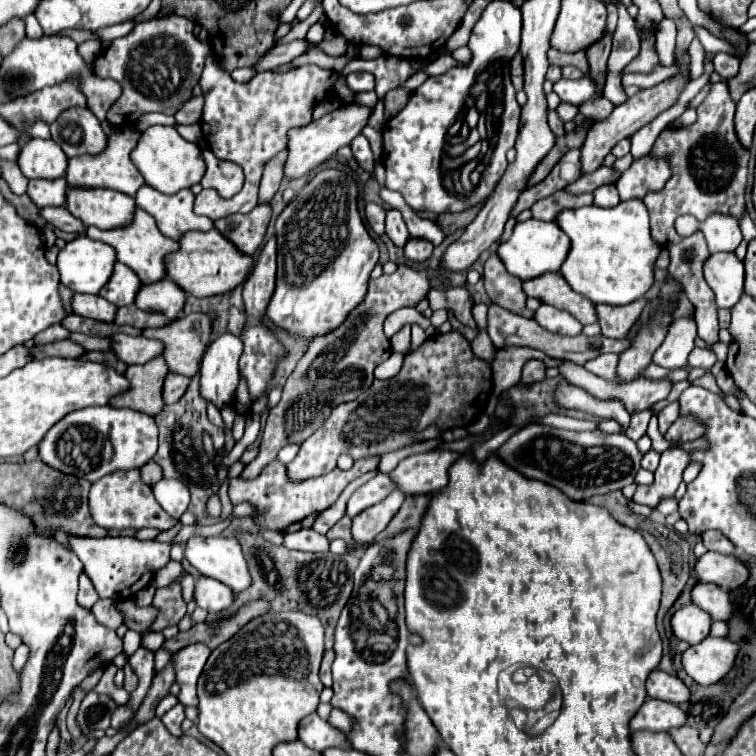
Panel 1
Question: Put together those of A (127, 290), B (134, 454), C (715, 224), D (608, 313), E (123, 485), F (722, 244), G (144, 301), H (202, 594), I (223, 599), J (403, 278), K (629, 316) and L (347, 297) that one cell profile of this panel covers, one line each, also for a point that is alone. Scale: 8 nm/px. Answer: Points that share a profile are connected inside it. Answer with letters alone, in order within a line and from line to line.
A
B
C F
D K
E
G
H I
J
L

